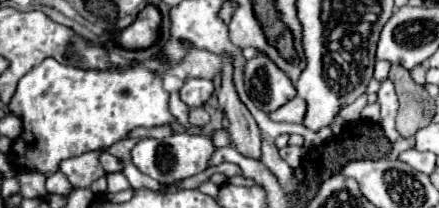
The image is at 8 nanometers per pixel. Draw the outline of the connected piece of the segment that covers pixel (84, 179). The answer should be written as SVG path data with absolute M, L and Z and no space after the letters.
M101 150L95 152L85 152L81 156L75 158L67 158L59 164L59 170L69 178L69 182L73 184L73 188L91 188L91 184L105 176L105 170L99 162Z

